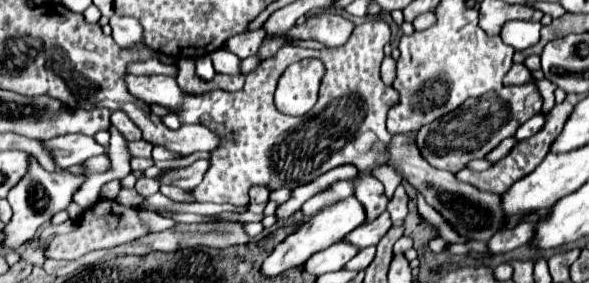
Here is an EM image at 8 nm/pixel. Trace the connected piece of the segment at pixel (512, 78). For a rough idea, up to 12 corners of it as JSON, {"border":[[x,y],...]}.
{"border":[[513,65],[503,77],[505,85],[533,81],[525,65]]}

